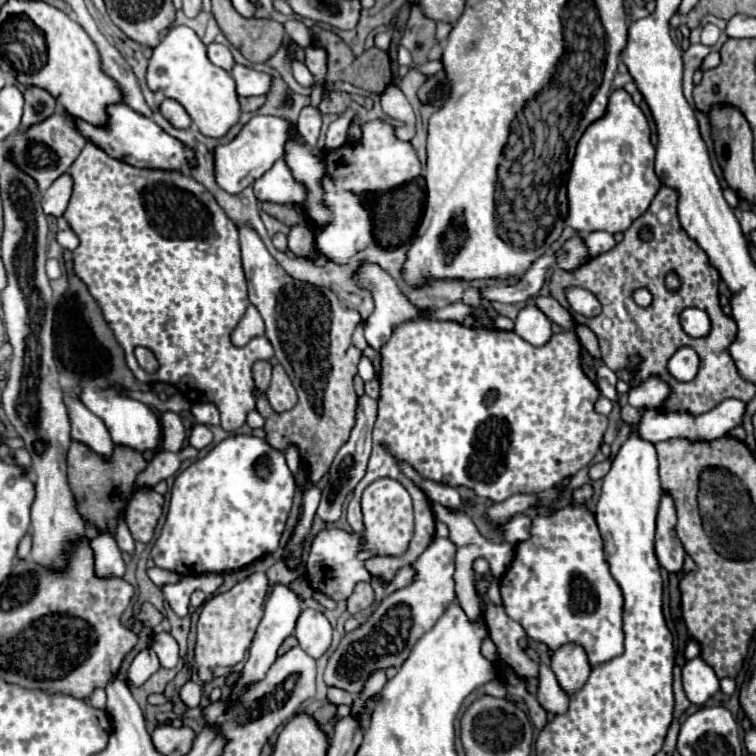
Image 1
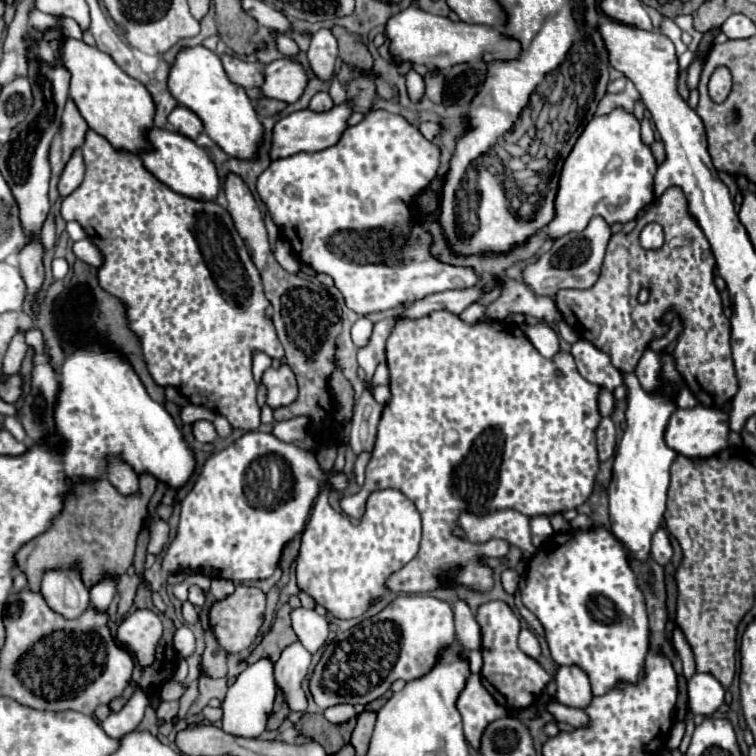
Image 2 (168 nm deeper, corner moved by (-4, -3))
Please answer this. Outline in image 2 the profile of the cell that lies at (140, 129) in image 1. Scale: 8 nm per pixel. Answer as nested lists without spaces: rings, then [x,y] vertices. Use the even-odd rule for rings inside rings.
[[[152,129],[148,133],[148,141],[154,145],[154,151],[140,153],[140,157],[142,157],[144,167],[154,177],[158,177],[170,189],[174,189],[176,193],[182,193],[186,197],[194,197],[198,201],[216,201],[222,185],[218,179],[216,165],[212,163],[212,159],[208,157],[208,153],[202,147],[198,147],[188,137],[174,133],[174,131],[166,131],[166,129]]]

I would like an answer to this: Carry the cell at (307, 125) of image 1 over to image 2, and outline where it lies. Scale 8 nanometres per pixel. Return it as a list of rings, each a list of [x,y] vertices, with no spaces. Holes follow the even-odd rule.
[[[316,93],[314,97],[312,97],[312,101],[310,101],[310,109],[312,111],[328,111],[328,109],[332,109],[334,107],[334,103],[332,103],[332,99],[330,99],[330,95],[328,93]]]

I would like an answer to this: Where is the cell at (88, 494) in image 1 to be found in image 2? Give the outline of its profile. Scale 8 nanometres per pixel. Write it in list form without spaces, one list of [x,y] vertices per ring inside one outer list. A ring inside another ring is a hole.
[[[148,473],[140,475],[140,493],[124,497],[108,479],[76,485],[74,495],[64,503],[64,511],[54,519],[52,527],[28,541],[14,555],[16,567],[28,577],[28,587],[40,591],[42,573],[50,569],[78,569],[84,585],[90,589],[104,577],[120,577],[128,571],[134,559],[136,539],[148,515],[146,507],[156,489],[156,479]]]

